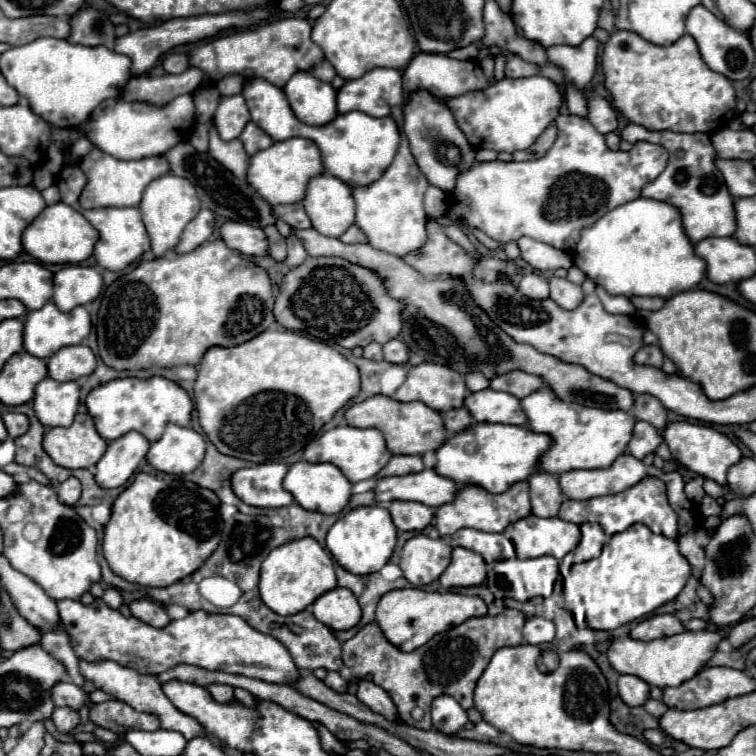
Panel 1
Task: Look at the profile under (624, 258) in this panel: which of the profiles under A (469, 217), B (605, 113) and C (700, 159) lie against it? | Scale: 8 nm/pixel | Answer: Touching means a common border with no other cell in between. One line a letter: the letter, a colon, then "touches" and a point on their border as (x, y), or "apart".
A: touches (600, 217)
B: apart
C: touches (676, 208)

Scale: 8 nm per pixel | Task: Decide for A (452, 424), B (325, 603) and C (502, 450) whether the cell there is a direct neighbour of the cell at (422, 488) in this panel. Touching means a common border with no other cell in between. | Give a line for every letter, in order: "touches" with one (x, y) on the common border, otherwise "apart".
A: apart
B: apart
C: touches (446, 476)

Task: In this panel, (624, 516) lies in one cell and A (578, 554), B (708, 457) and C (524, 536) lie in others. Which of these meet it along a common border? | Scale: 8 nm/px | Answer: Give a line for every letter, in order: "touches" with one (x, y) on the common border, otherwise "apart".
A: touches (599, 525)
B: apart
C: touches (568, 521)

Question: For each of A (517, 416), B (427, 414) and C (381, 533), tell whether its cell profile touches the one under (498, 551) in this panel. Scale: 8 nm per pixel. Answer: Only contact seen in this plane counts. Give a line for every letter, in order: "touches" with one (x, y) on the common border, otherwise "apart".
A: apart
B: apart
C: apart

